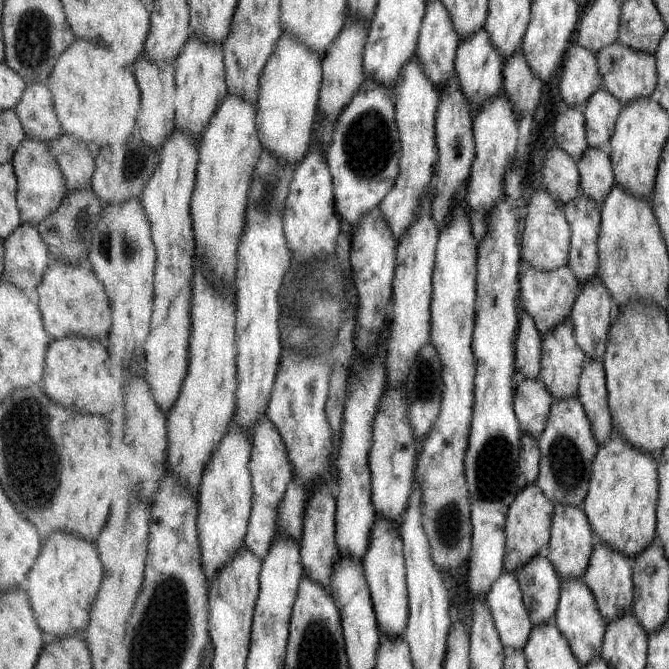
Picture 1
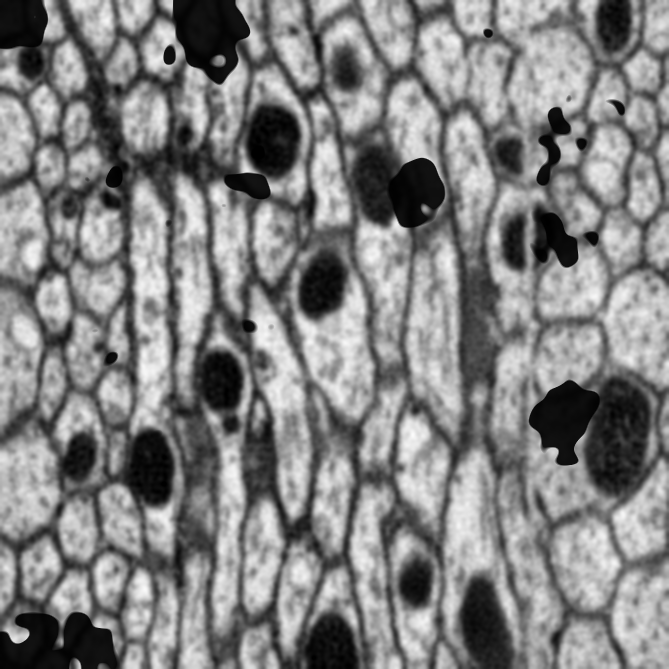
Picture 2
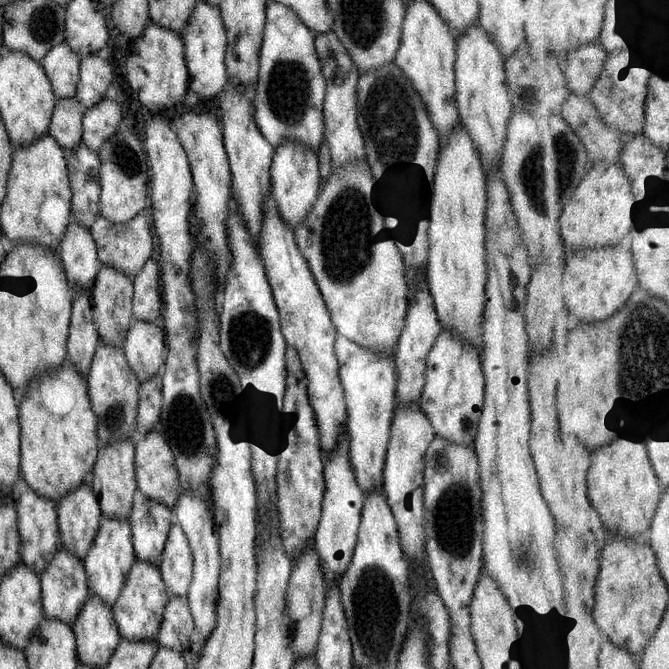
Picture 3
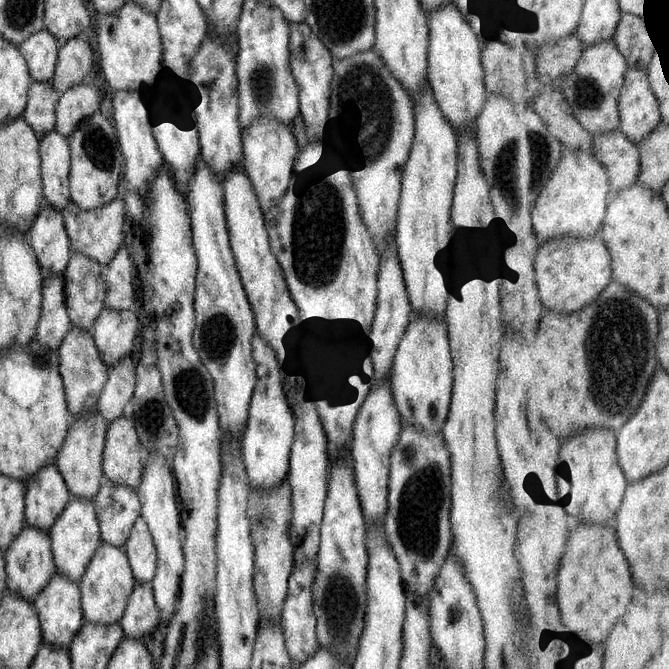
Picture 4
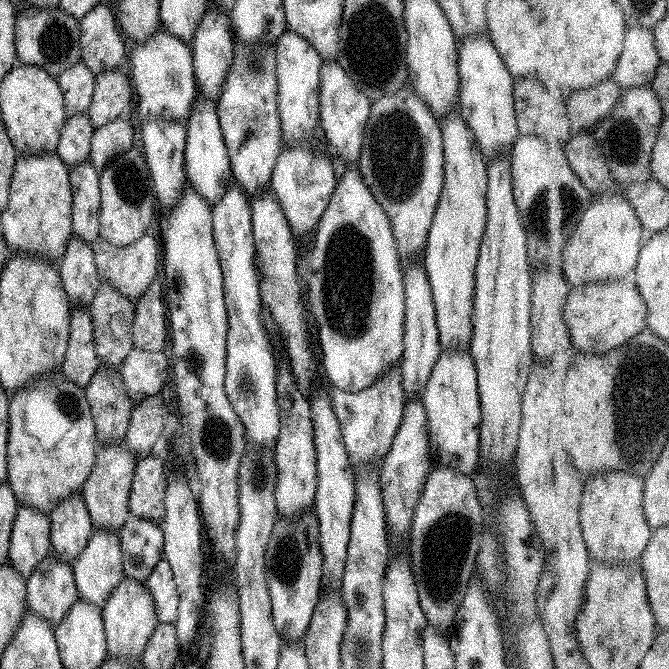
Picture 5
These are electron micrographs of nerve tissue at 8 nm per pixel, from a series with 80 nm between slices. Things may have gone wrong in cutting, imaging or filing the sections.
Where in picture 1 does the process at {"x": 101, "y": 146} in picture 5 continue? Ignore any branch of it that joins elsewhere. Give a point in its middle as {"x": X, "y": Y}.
{"x": 561, "y": 179}

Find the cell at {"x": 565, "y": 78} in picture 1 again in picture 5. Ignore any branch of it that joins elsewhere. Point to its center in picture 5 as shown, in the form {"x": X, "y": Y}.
{"x": 101, "y": 47}

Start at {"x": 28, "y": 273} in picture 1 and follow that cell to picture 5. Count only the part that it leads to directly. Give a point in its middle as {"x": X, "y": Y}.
{"x": 654, "y": 205}

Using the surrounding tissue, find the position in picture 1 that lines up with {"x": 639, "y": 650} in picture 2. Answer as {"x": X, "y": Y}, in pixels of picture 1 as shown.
{"x": 11, "y": 656}

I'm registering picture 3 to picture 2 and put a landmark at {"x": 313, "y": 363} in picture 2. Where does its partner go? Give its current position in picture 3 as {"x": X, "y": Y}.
{"x": 342, "y": 316}

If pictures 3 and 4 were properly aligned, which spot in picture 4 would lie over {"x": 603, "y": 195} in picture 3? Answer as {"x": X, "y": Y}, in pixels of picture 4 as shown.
{"x": 576, "y": 199}

